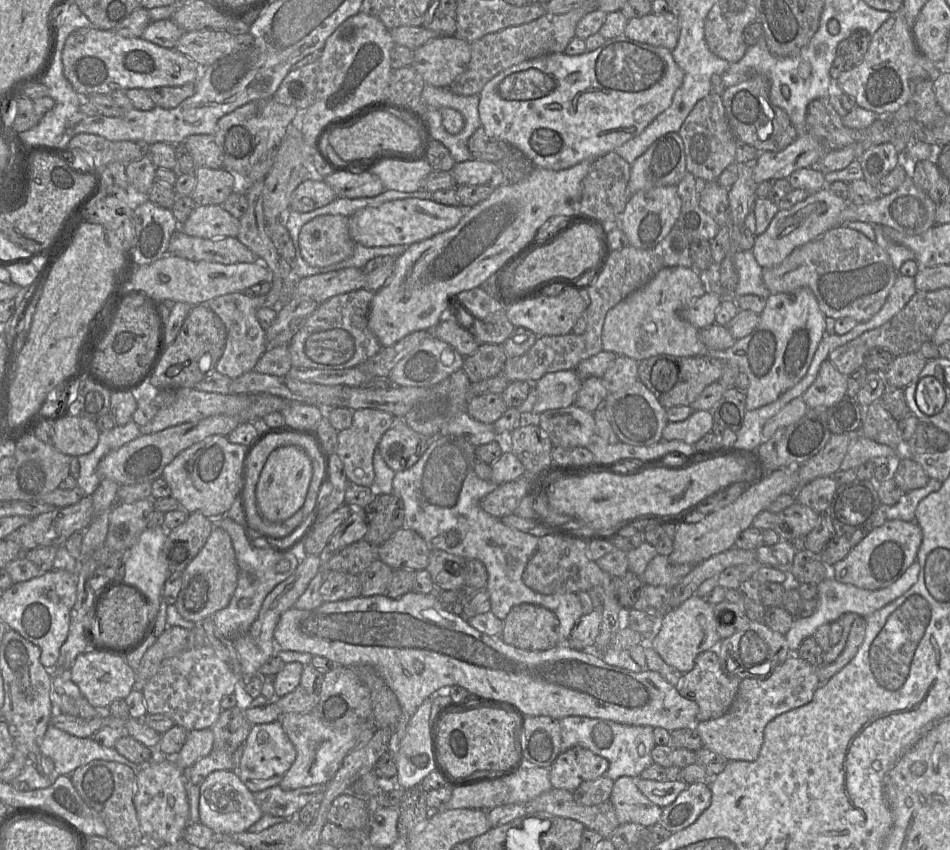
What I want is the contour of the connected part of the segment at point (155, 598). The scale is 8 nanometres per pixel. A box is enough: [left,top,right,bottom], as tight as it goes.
[123,527,170,615]

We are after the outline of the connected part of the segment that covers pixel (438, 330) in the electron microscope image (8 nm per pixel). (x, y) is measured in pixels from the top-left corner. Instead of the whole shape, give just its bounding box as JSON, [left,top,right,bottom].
[432,318,480,357]

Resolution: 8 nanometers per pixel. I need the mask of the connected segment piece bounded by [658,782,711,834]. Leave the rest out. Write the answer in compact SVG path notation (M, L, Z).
M692 783L677 798L662 809L658 824L672 834L694 823L711 803L708 784Z

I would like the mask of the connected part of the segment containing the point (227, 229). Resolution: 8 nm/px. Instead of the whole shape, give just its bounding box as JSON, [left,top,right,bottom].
[179,205,240,238]

